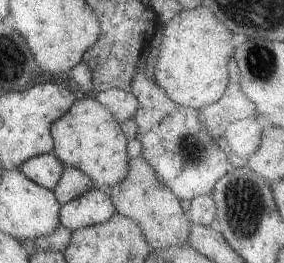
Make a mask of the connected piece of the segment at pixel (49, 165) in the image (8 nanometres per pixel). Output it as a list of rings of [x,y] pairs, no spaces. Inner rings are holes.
[[[51,153],[28,158],[19,166],[19,170],[35,184],[52,191],[61,176],[64,164]]]

